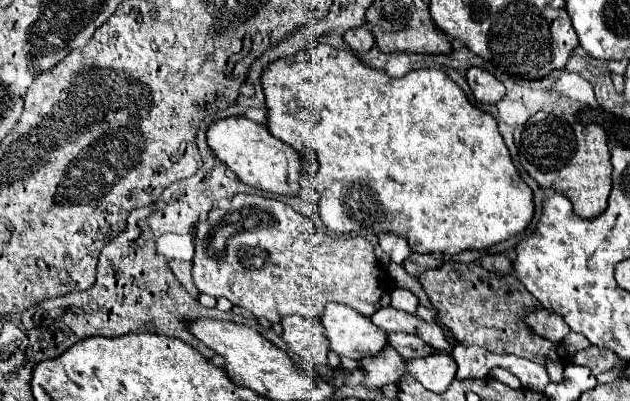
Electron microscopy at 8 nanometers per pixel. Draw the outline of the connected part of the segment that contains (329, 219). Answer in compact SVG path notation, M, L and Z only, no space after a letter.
M320 43L314 49L298 51L298 53L290 55L290 57L286 57L286 59L278 59L278 61L270 63L264 69L260 83L262 83L262 89L264 89L266 109L268 109L266 127L258 125L258 123L254 123L254 121L250 121L246 117L226 117L222 121L214 121L214 123L210 123L210 127L206 131L208 147L216 155L218 161L222 161L230 171L234 171L234 175L242 183L246 183L250 187L256 187L256 189L262 189L262 191L268 191L268 193L276 193L276 195L298 195L300 193L300 179L306 173L304 159L308 159L308 151L314 151L320 167L312 175L312 183L310 185L316 189L318 195L322 195L322 199L320 199L320 219L330 231L340 233L340 235L344 235L344 233L360 233L362 229L368 231L368 233L376 233L376 235L388 231L388 233L398 233L398 235L406 237L406 241L408 241L408 245L410 245L410 249L414 253L456 255L456 253L462 253L466 249L486 249L490 245L506 241L512 235L524 231L528 227L528 223L532 221L532 215L534 215L532 191L518 177L518 171L516 171L516 167L510 161L508 147L504 145L504 139L502 139L502 135L498 131L496 119L490 113L484 113L478 107L474 107L466 99L464 91L444 71L440 71L440 69L418 69L418 71L410 71L408 75L404 75L400 79L394 79L386 71L370 69L352 51L340 51L340 49L330 47L326 43Z

